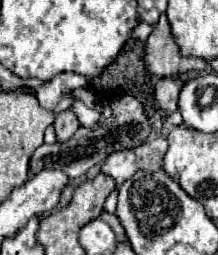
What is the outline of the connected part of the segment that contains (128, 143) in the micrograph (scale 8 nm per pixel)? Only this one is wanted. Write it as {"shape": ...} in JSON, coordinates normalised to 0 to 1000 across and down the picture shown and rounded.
{"shape":[[[555,373],[509,396],[509,427],[518,427],[518,451],[500,467],[463,467],[463,482],[445,498],[417,498],[417,506],[362,498],[344,514],[344,529],[298,561],[243,561],[243,569],[197,561],[142,608],[133,678],[170,686],[197,663],[280,663],[317,694],[372,694],[372,686],[390,686],[399,663],[463,639],[491,608],[555,592],[555,584],[619,584],[628,569],[656,569],[674,529],[693,522],[693,475],[665,451],[647,404],[610,373]]]}

